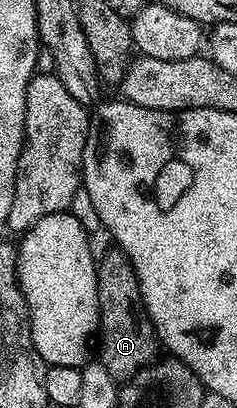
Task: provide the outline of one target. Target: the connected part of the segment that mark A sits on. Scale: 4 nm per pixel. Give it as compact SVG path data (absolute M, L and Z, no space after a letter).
M111 245L104 255L98 256L95 272L99 298L97 359L105 365L105 369L109 369L109 373L115 380L126 381L156 358L155 326L151 323L151 318L146 315L147 310L143 304L133 265L119 246Z

